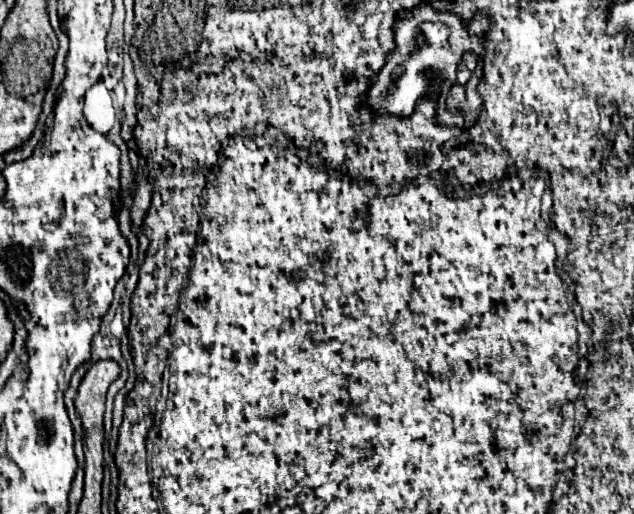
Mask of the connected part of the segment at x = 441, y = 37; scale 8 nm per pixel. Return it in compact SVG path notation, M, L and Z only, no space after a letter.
M425 24L425 34L421 42L429 42L433 46L443 46L449 36L449 28L445 24Z

